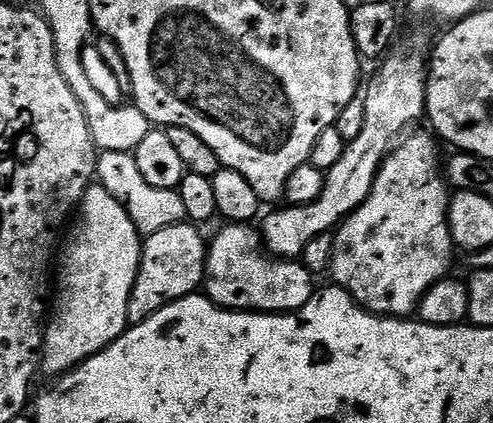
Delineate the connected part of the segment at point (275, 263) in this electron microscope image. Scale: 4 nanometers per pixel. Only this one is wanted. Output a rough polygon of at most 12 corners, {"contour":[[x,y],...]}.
{"contour":[[230,223],[208,241],[204,291],[219,308],[298,312],[314,273]]}

